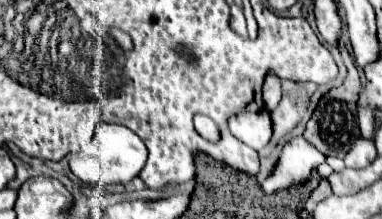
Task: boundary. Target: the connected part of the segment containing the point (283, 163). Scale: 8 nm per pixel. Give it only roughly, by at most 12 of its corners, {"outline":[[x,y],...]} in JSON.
{"outline":[[302,136],[284,146],[262,190],[299,186],[326,156]]}

